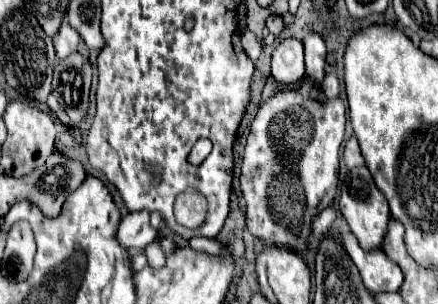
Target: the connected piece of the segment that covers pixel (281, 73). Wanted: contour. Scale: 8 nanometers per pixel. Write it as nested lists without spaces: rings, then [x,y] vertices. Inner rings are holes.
[[[284,39],[274,49],[272,77],[286,85],[294,85],[304,77],[304,45],[300,39]]]

